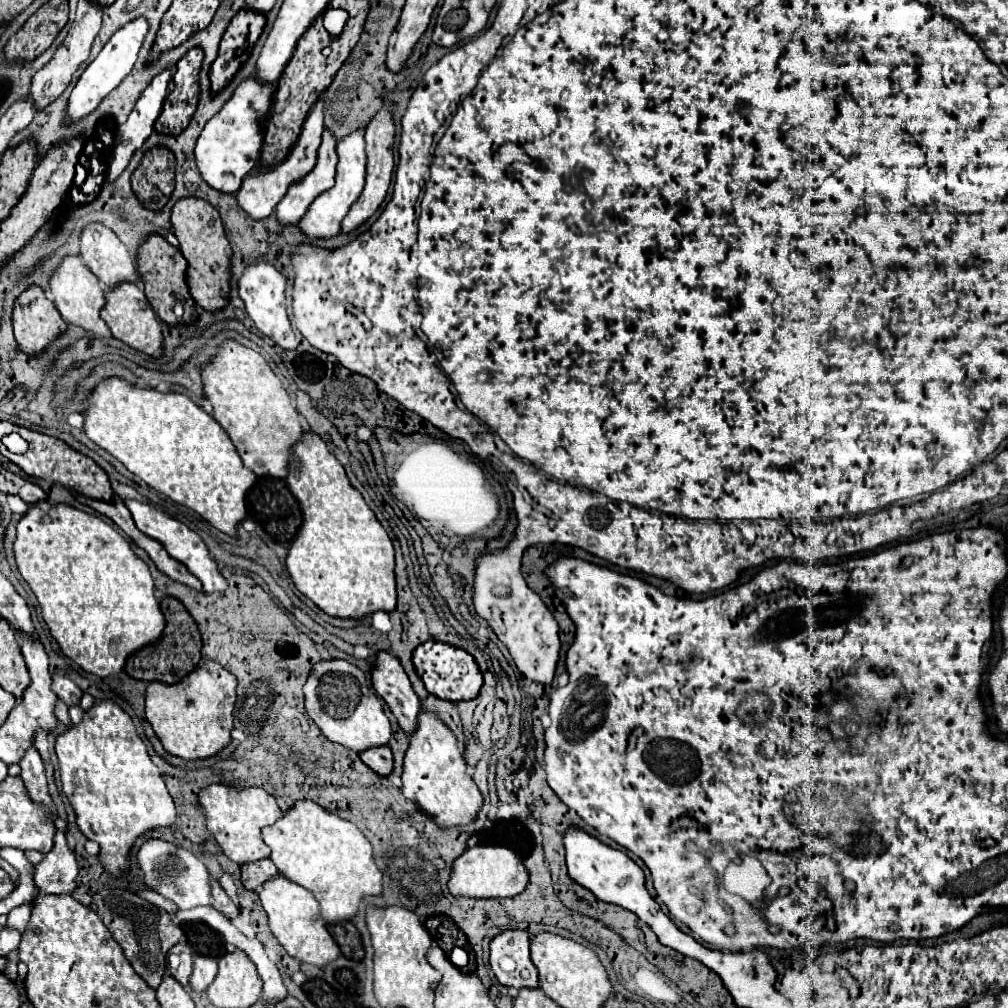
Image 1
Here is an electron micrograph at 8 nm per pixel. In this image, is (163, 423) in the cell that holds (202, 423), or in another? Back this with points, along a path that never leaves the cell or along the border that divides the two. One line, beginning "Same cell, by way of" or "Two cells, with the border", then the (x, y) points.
Same cell, by way of (186, 416)

